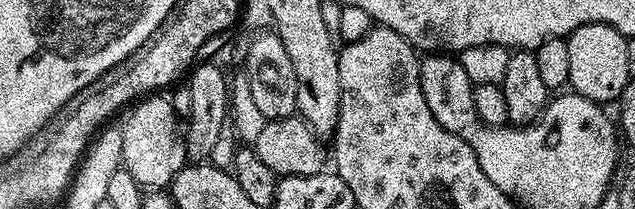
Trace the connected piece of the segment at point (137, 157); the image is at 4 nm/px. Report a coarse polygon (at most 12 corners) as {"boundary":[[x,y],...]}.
{"boundary":[[163,94],[121,124],[122,167],[166,189],[188,163],[181,116]]}

